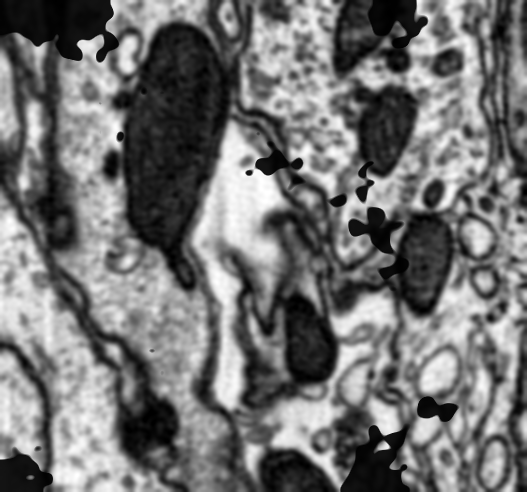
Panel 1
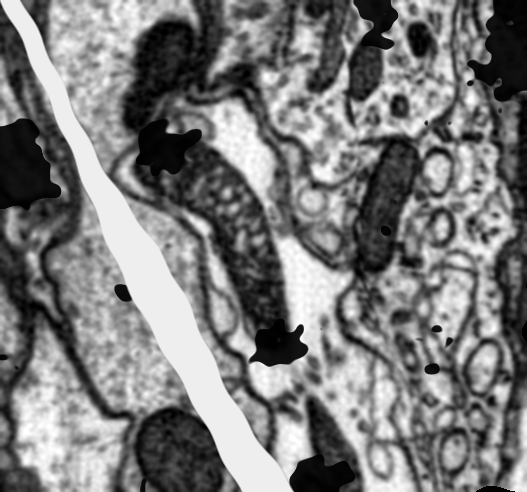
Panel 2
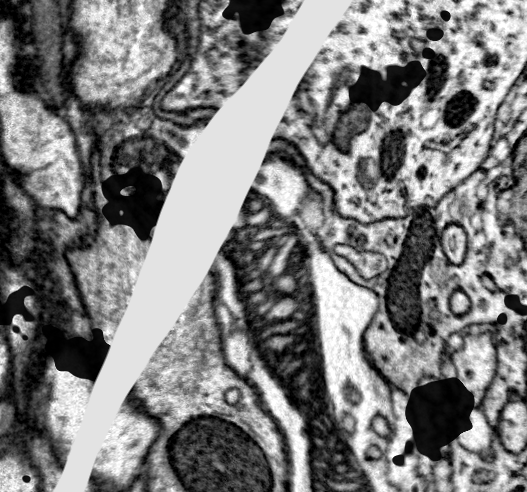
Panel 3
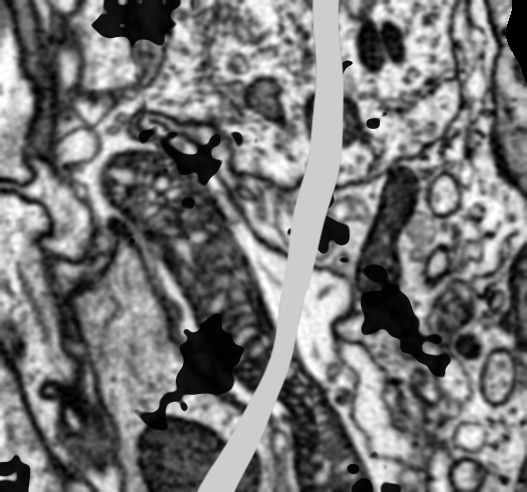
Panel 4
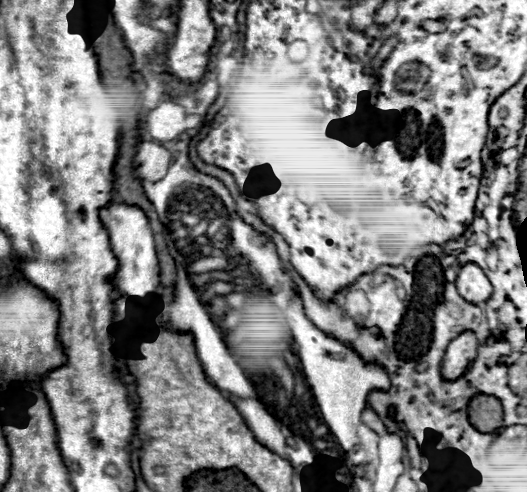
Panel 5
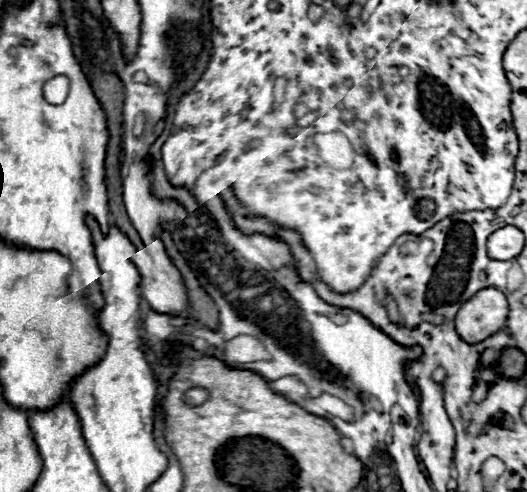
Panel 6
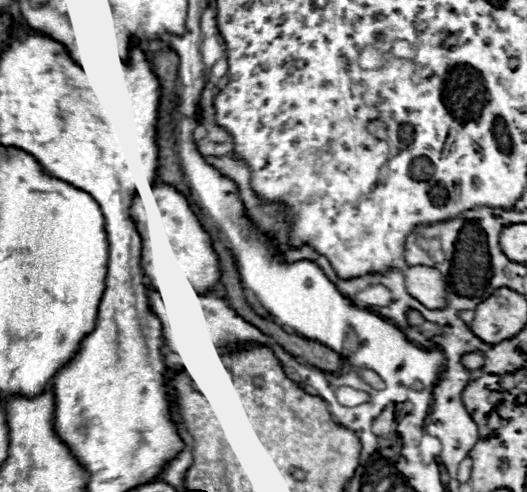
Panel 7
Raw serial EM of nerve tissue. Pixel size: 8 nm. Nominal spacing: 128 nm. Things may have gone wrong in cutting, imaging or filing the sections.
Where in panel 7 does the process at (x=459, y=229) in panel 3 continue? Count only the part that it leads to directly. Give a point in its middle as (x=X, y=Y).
(x=520, y=243)

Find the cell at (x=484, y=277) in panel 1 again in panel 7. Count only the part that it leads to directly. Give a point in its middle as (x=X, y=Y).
(x=499, y=320)

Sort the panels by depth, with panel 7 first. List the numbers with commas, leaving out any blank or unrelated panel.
7, 6, 5, 4, 3, 2, 1

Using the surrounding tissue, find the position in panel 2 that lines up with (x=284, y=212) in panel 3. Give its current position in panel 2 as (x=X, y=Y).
(x=239, y=178)

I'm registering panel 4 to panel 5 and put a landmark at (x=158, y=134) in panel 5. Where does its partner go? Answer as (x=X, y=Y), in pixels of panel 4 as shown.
(x=86, y=116)

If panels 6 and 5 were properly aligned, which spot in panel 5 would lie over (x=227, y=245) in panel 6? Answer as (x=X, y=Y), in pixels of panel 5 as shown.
(x=216, y=250)

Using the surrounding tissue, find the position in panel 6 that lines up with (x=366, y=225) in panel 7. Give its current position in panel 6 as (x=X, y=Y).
(x=357, y=252)

